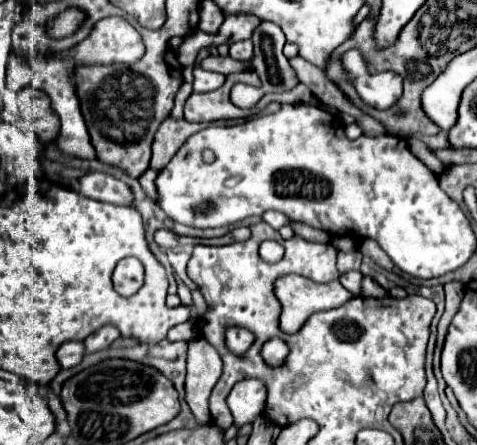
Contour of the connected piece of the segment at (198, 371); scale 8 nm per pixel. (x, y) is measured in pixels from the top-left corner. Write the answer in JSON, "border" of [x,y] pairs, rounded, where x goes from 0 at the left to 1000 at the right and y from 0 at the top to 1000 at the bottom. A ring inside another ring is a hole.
{"border":[[[426,755],[396,764],[388,876],[392,903],[417,953],[438,948],[438,885],[463,845],[463,827],[463,800]]]}

